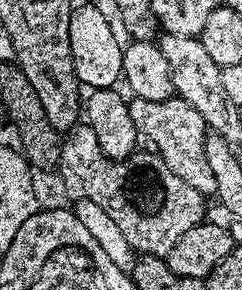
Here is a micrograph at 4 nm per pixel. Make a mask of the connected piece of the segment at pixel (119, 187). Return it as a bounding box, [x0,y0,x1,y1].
[57,124,205,256]

